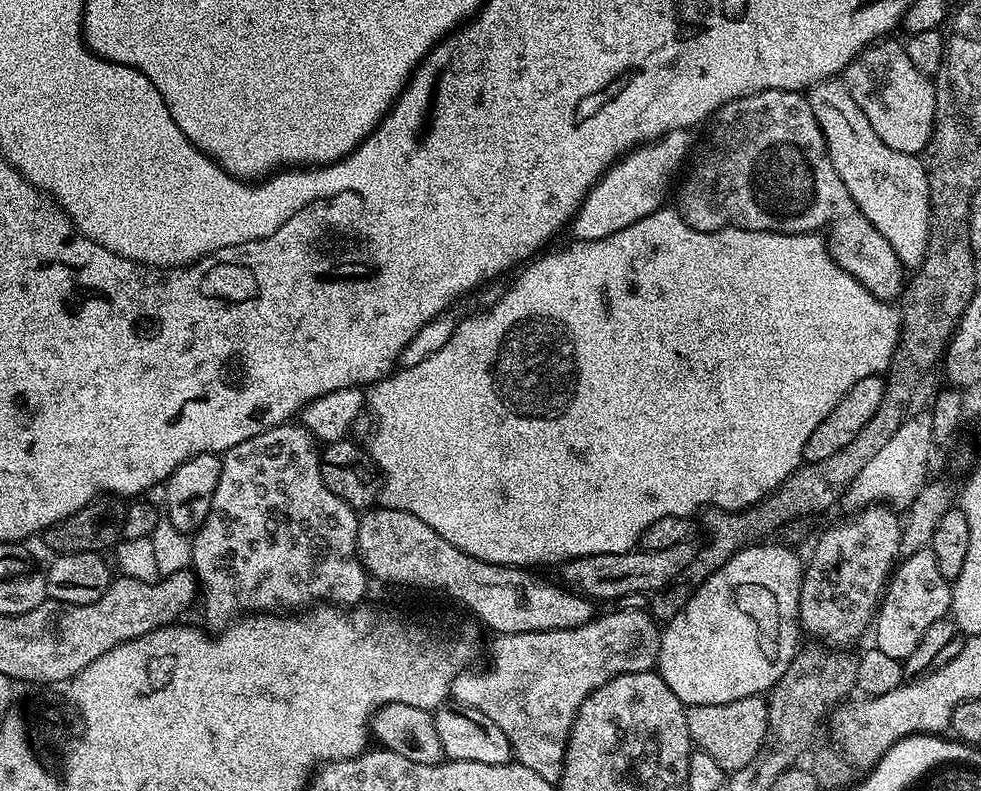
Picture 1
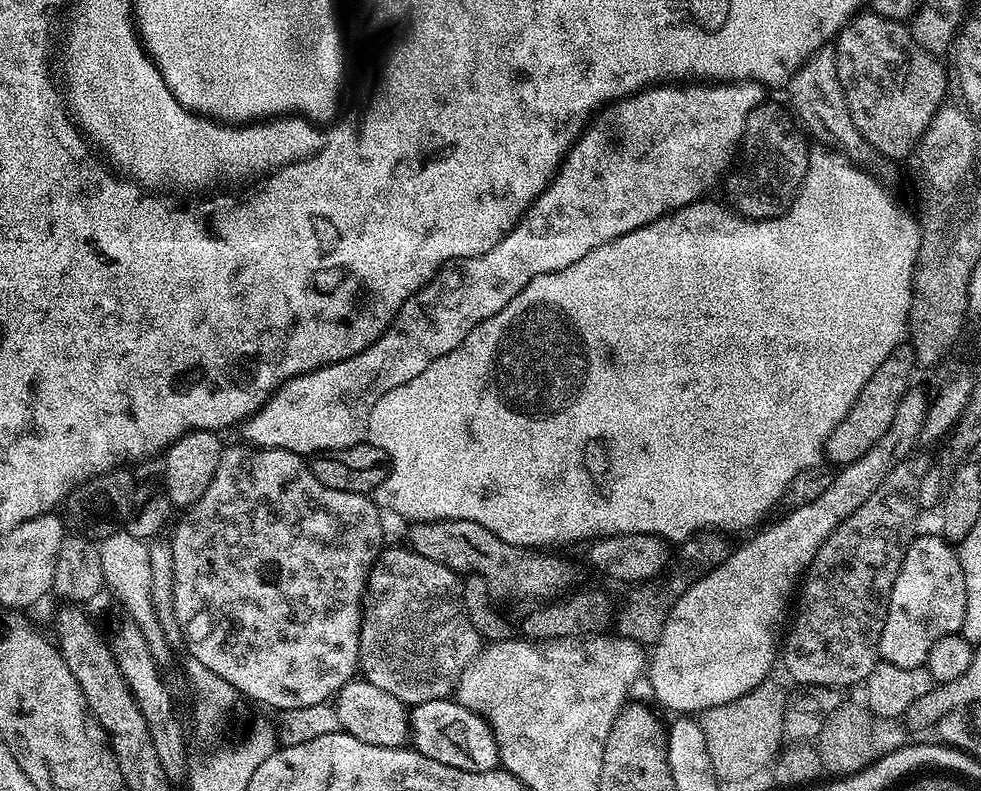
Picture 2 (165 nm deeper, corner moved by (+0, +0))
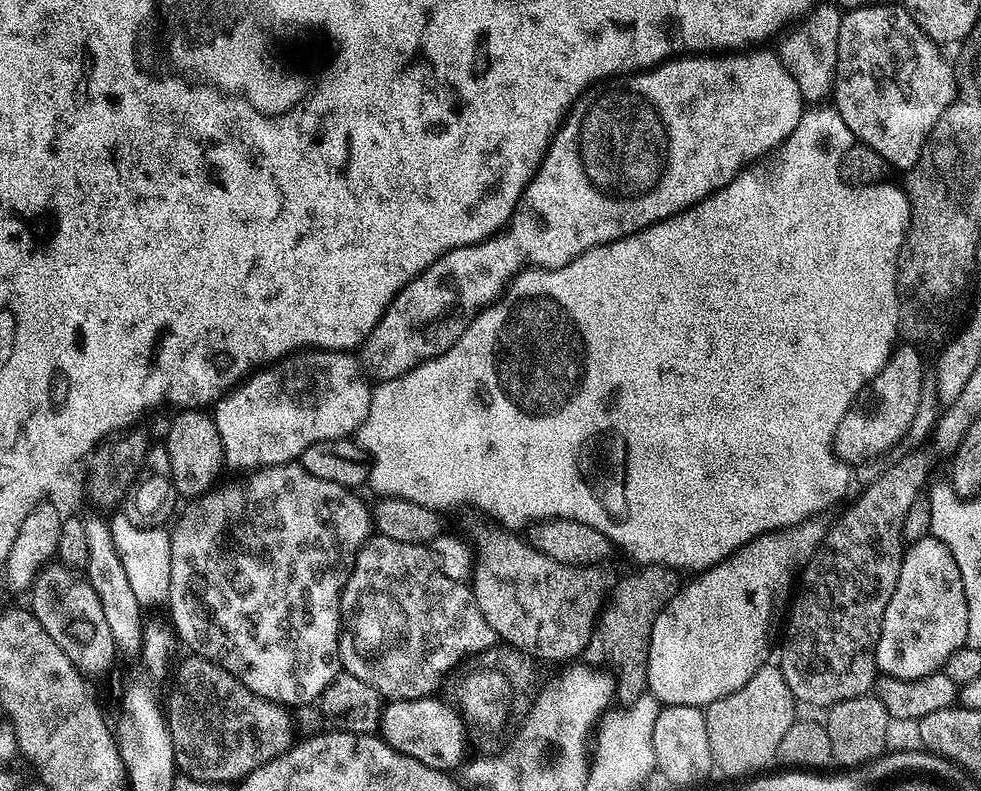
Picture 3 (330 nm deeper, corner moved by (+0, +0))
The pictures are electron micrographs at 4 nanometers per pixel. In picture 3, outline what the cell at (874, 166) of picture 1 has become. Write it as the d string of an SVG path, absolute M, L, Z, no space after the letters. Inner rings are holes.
M817 3L803 18L797 19L793 28L780 40L778 55L782 66L790 70L794 82L798 82L798 90L804 96L805 101L820 102L824 95L831 93L836 78L836 59L838 58L838 26L840 25L841 9L835 3Z

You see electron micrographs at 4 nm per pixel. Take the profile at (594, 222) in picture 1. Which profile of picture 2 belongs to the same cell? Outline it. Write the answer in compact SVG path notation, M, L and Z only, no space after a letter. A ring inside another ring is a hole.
M753 80L716 82L711 86L653 86L642 92L637 92L634 96L629 96L607 105L587 125L586 131L581 135L580 139L573 144L567 156L564 157L564 163L561 164L560 171L552 177L552 182L548 185L547 190L528 207L527 212L524 213L520 221L504 235L502 242L498 242L498 246L494 246L494 250L482 252L474 258L466 258L465 260L458 260L444 265L430 283L417 290L402 306L402 310L398 310L398 314L392 319L391 326L369 348L354 354L354 358L346 358L342 362L327 364L324 368L315 368L312 372L295 376L287 380L285 384L281 384L268 397L267 403L255 415L248 417L244 421L242 425L242 431L244 431L243 439L251 442L257 448L285 448L305 458L311 457L313 454L329 452L330 450L342 450L355 444L365 443L368 427L370 426L370 414L378 406L378 398L382 398L382 394L390 394L390 390L402 386L402 382L410 382L410 378L418 378L418 374L422 374L422 370L426 370L426 366L430 366L430 362L450 354L450 350L461 347L464 340L471 335L479 324L494 318L494 314L501 312L526 285L534 282L534 278L538 278L542 274L566 270L566 266L574 266L574 262L578 262L578 258L586 258L586 254L590 254L590 250L598 250L598 246L606 246L606 242L614 242L614 238L622 238L622 234L630 234L630 230L638 230L642 226L654 222L659 216L666 215L667 212L676 212L682 206L697 203L703 197L700 195L707 188L714 187L716 179L718 179L718 184L721 177L729 171L730 165L733 163L734 157L737 155L744 139L746 118L759 104L765 103L766 96L764 96L764 92L766 92L765 85L756 84Z

